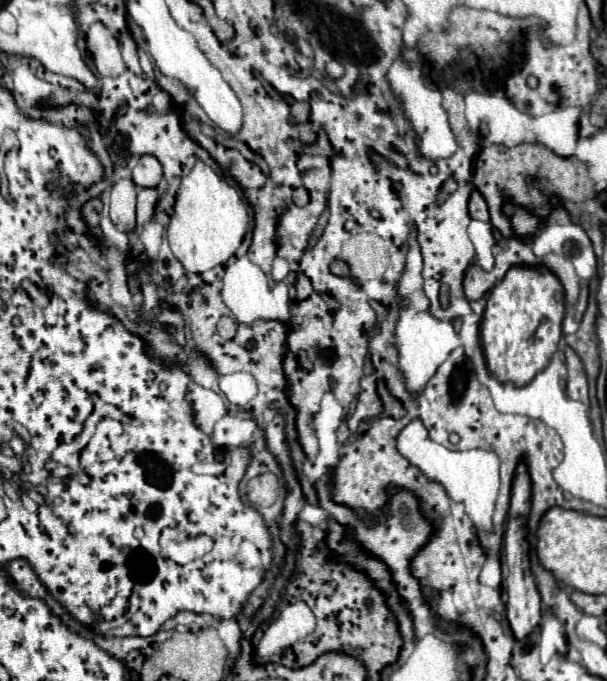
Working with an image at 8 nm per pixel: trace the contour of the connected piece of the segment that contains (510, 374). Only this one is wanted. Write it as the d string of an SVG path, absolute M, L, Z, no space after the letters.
M510 268L486 298L480 320L480 342L490 374L498 382L526 386L548 366L562 338L562 318L566 302L560 280L546 268Z

